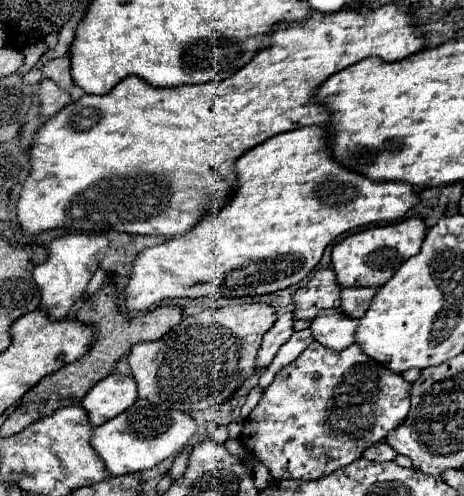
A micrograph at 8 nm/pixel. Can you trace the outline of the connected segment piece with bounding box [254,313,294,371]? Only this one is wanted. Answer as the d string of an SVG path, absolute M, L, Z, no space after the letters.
M286 313L286 315L282 315L282 317L272 325L272 329L264 335L264 341L262 341L260 349L258 349L258 365L254 365L256 371L268 367L270 361L274 359L276 351L290 339L290 335L294 333L292 323L294 323L292 313Z

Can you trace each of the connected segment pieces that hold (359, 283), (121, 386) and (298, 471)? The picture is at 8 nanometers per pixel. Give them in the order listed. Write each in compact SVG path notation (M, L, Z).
M410 217L392 225L372 227L372 229L364 229L360 233L348 235L346 239L342 239L332 247L332 271L336 273L336 285L338 287L382 287L386 281L392 279L392 275L404 261L408 261L412 255L418 253L424 241L424 235L426 235L426 225L420 217Z
M108 375L96 383L82 399L82 409L88 413L90 425L98 427L136 401L136 381L126 375Z
M312 341L296 361L284 367L270 387L262 393L258 405L244 421L242 445L266 465L274 479L322 479L336 469L362 457L362 449L376 445L388 431L396 429L410 409L410 383L398 373L390 373L374 359L366 357L354 343L344 351L330 351Z

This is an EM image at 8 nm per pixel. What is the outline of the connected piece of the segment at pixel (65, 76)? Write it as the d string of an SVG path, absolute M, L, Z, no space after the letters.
M70 53L50 61L44 67L44 77L56 81L58 85L62 85L62 89L70 89L74 85L74 79L70 77Z

